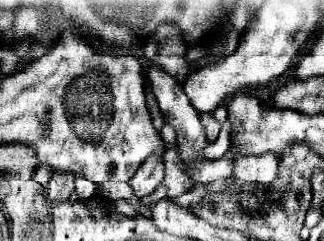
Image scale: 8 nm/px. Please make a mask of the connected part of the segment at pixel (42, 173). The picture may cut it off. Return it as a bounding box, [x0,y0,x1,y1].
[33,165,53,187]

